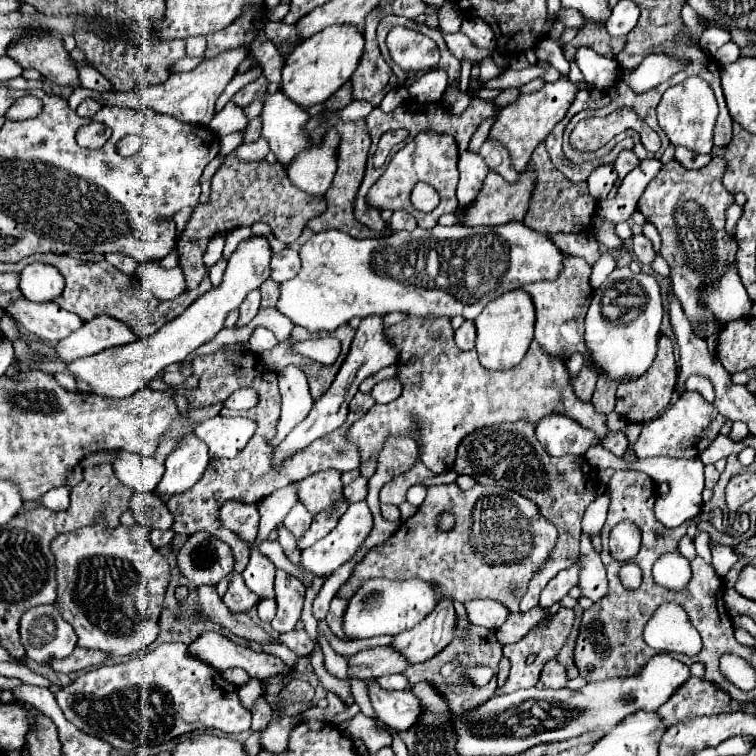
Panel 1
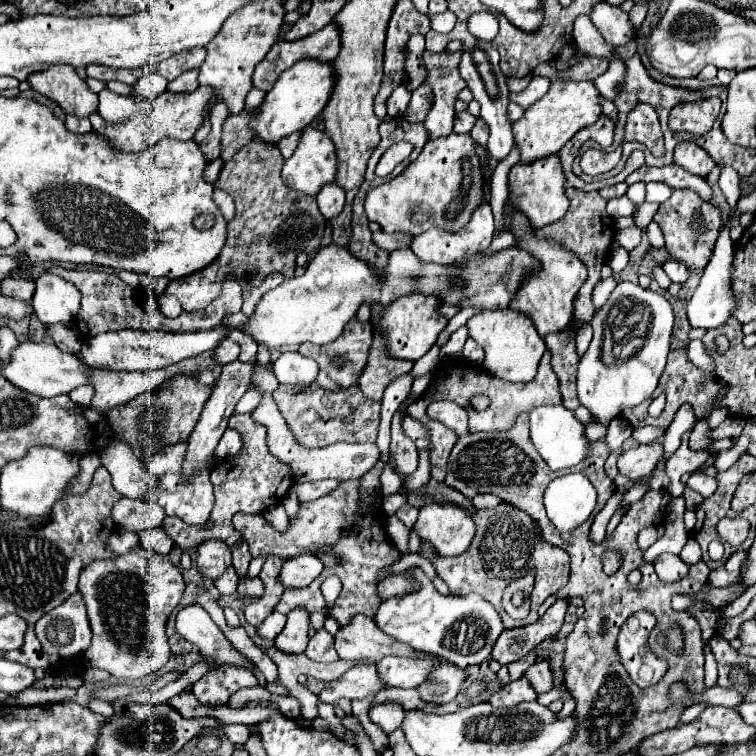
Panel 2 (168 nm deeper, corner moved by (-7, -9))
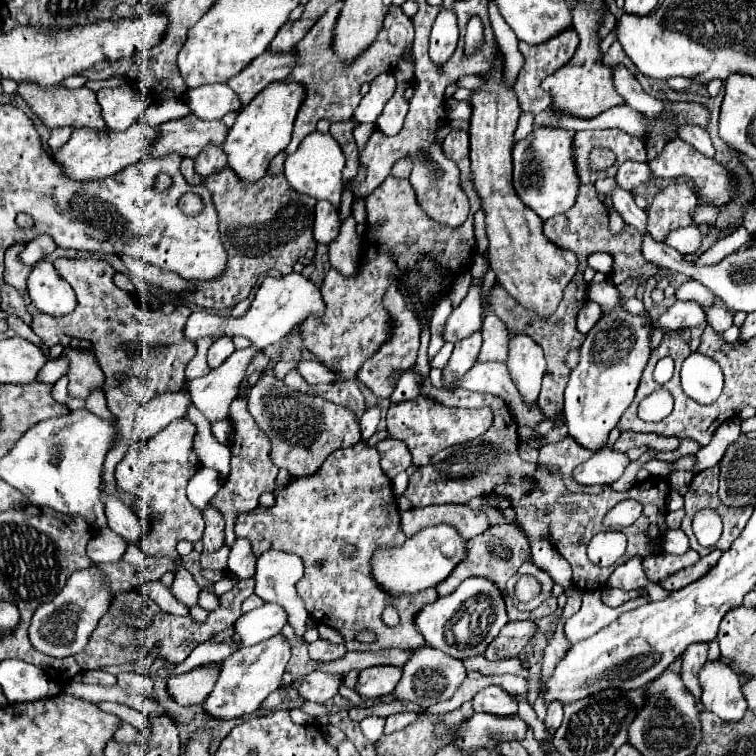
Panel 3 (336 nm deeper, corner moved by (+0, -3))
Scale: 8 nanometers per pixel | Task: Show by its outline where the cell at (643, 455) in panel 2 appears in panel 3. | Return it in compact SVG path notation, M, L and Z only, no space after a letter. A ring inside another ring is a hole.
M605 448L601 454L593 454L593 458L579 464L573 470L573 480L583 486L613 484L627 466L629 466L627 454L619 454L615 450Z

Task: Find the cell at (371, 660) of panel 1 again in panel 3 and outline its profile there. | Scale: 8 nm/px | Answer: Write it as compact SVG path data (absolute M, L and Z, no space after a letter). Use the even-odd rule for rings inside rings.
M313 672L303 678L303 682L297 686L297 694L303 700L317 702L317 704L327 704L341 686L339 676L331 676L325 672Z

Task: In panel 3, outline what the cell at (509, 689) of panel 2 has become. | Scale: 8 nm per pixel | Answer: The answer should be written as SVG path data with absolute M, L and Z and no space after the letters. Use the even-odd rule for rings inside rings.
M499 686L483 688L473 696L473 710L475 712L487 712L495 716L513 716L517 714L517 702L503 692Z

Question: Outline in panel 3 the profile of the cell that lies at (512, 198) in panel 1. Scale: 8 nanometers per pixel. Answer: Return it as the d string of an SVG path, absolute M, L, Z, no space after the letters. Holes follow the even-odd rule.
M535 128L527 138L519 140L513 148L513 186L517 196L541 220L563 214L575 204L579 194L579 176L573 154L575 132L563 128Z

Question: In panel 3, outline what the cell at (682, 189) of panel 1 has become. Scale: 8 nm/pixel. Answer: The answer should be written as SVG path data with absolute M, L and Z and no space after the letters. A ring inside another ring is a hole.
M669 184L663 188L647 208L647 234L661 242L669 232L689 226L697 196L687 184Z

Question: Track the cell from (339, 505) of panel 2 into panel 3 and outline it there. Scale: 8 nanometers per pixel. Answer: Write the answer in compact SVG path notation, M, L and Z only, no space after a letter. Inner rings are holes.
M365 440L351 448L335 450L323 464L323 468L309 476L299 478L293 484L289 484L283 490L275 492L275 504L271 508L255 508L253 512L241 514L235 524L235 534L245 536L253 544L253 554L261 556L265 550L281 550L289 554L297 554L305 565L304 577L297 582L297 592L305 600L309 616L317 624L327 624L341 632L347 640L345 646L349 650L385 650L385 648L399 648L399 650L417 650L425 646L423 636L417 632L413 620L415 614L425 606L435 602L439 596L435 590L423 590L421 594L415 594L413 598L395 598L393 606L399 610L399 624L397 626L385 626L381 620L381 612L391 604L389 598L385 598L383 590L377 590L377 584L373 582L373 576L369 574L369 558L373 556L373 550L377 546L401 546L405 542L405 534L401 530L401 516L397 510L397 500L391 490L391 480L383 476L383 470L379 466L379 454L375 448L367 446ZM361 462L361 464L355 464ZM321 560L323 566L317 566L315 562ZM363 628L373 630L379 640L375 644L361 644L355 640L355 634Z

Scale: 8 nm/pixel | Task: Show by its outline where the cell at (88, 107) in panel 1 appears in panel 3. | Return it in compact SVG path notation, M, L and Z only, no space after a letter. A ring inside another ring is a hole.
M57 128L57 130L53 130L51 136L49 136L49 142L47 142L49 148L51 148L53 152L57 152L59 146L63 146L65 140L69 140L69 134L71 134L71 130L65 130L65 128Z

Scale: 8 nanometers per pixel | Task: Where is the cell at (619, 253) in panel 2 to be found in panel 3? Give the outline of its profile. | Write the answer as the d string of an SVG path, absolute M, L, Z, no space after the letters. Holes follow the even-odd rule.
M595 252L595 254L589 254L589 256L587 256L587 266L593 268L593 270L599 270L599 272L609 274L609 270L611 270L611 266L613 266L613 258L611 258L611 254Z

